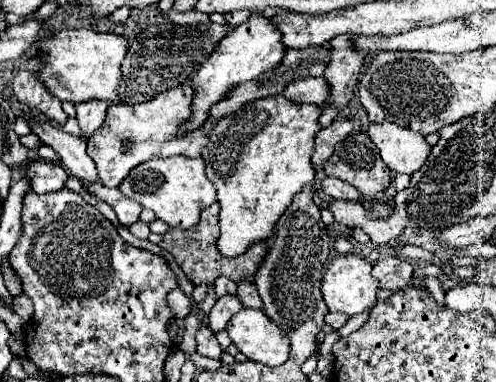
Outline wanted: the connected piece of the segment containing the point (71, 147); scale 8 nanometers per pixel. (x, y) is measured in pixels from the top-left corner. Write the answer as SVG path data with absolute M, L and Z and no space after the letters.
M28 119L28 123L32 133L36 133L42 139L42 143L50 145L62 157L62 163L66 165L66 169L72 175L76 175L84 183L84 187L88 183L98 181L96 165L86 155L86 139L64 133L58 125L52 125L52 121Z

